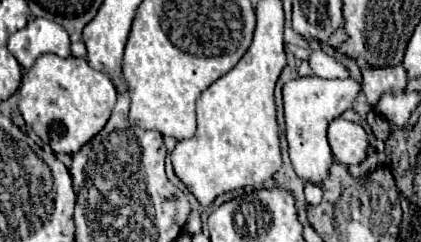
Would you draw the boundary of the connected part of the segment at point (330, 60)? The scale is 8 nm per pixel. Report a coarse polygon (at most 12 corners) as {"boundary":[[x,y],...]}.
{"boundary":[[312,51],[310,67],[324,79],[348,79],[348,69],[324,51]]}

